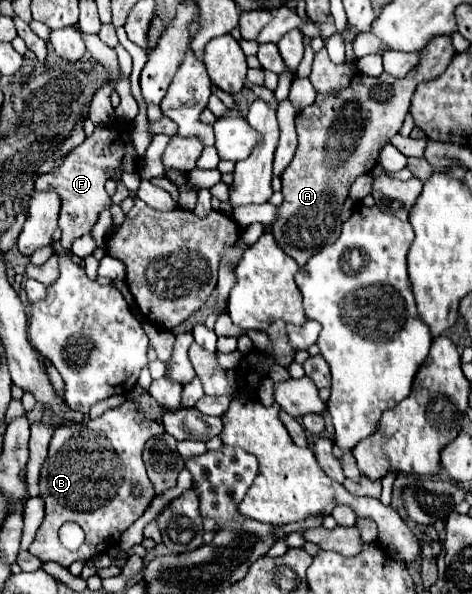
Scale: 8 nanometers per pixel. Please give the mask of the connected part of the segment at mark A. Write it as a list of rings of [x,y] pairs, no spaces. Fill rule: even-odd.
[[[438,35],[420,51],[418,65],[404,79],[396,79],[388,73],[380,77],[358,73],[358,79],[354,79],[346,91],[338,91],[338,95],[318,95],[316,103],[302,109],[296,117],[298,149],[292,163],[282,173],[284,203],[278,207],[278,219],[270,227],[270,233],[298,265],[304,265],[314,251],[338,239],[342,227],[340,211],[350,185],[356,177],[376,167],[380,149],[388,143],[390,135],[400,131],[416,85],[436,79],[454,55],[452,37]],[[372,95],[392,97],[374,99]]]

